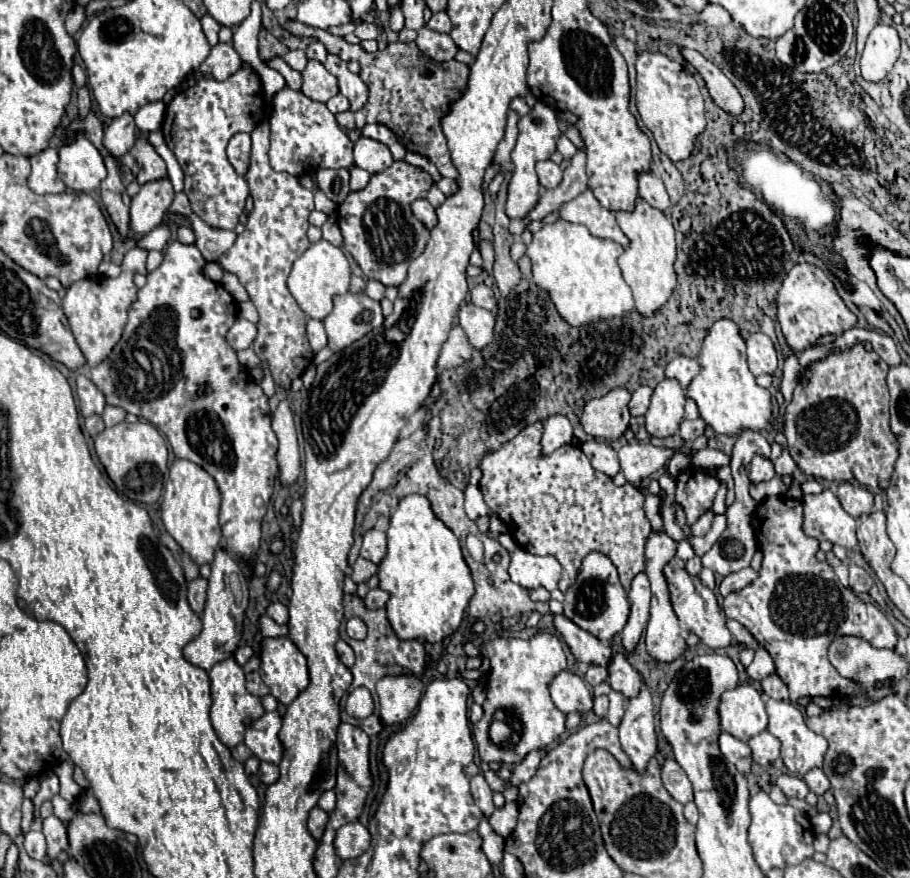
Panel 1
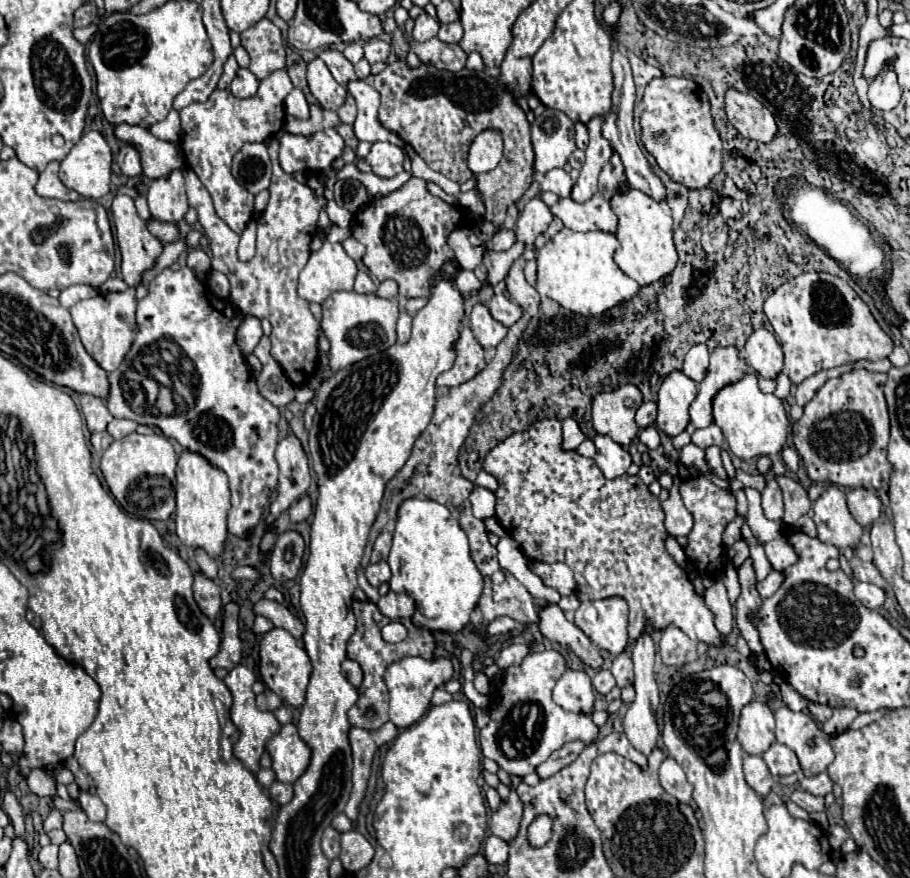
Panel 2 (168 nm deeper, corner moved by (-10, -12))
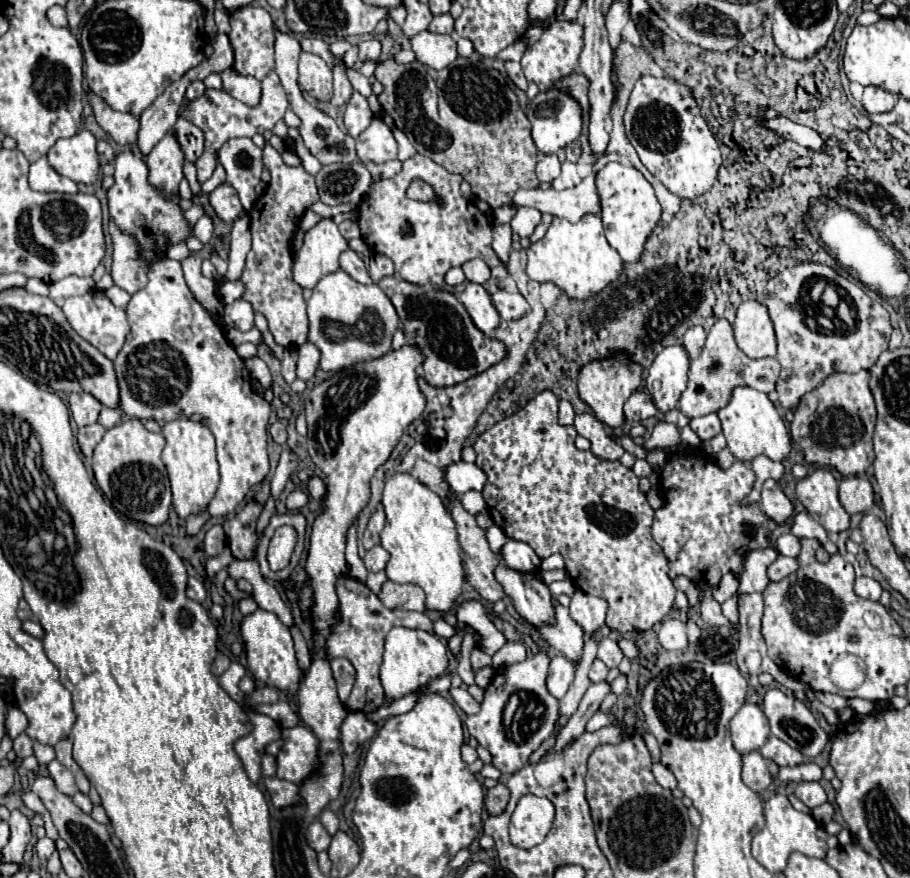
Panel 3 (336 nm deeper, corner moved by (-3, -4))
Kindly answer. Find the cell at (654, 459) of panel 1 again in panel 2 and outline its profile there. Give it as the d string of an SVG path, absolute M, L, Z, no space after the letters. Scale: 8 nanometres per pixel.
M693 442L687 444L687 446L681 450L679 458L681 458L681 462L683 462L685 466L695 466L695 468L699 468L701 472L709 472L707 462L705 462L705 452L703 452L701 448L697 448Z

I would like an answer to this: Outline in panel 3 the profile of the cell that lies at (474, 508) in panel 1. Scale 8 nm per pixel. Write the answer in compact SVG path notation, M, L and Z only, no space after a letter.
M458 462L448 466L446 470L446 480L450 484L450 488L462 496L468 490L478 490L482 492L484 484L486 484L486 474L476 466L476 464L468 464L468 462Z

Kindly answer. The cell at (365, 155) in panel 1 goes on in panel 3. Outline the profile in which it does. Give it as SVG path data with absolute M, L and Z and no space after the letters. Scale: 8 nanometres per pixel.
M374 118L372 124L356 138L356 152L362 162L376 162L384 164L396 158L396 140L392 130L380 120Z

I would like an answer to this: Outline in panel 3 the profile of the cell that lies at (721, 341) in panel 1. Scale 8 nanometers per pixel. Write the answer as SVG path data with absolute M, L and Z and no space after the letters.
M748 386L734 388L728 404L724 408L720 408L720 412L716 412L716 414L722 422L722 434L728 440L728 450L738 460L750 462L758 454L766 454L768 458L782 462L788 456L788 452L790 452L788 428L786 428L786 422L782 420L782 416L778 414L776 406L768 398L768 394L748 388Z

